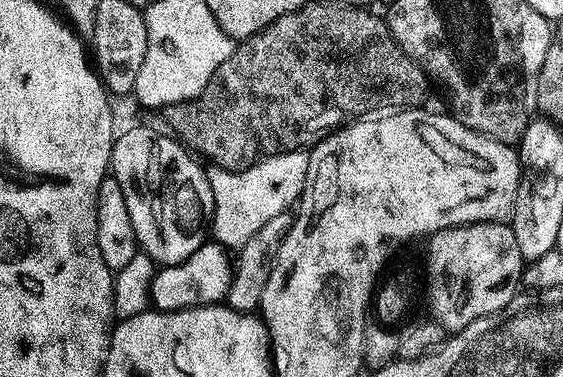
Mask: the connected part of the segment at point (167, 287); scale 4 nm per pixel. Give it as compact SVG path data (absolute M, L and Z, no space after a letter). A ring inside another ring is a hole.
M206 241L191 257L180 264L163 266L149 282L149 300L160 311L183 311L185 308L213 306L223 302L230 288L233 272L227 252L215 242Z

